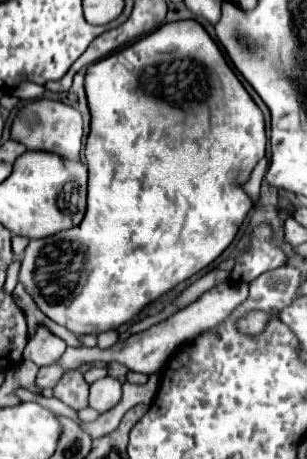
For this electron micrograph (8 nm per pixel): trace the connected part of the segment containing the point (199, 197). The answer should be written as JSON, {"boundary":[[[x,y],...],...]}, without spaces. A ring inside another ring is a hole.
{"boundary":[[[176,21],[158,27],[154,33],[138,39],[136,43],[100,59],[98,63],[88,67],[86,73],[86,95],[92,113],[90,135],[86,139],[86,165],[88,165],[88,211],[86,217],[78,227],[62,231],[58,235],[30,241],[24,251],[18,281],[24,285],[26,293],[34,299],[38,309],[56,321],[58,325],[66,327],[76,335],[90,335],[90,333],[104,333],[112,329],[120,329],[124,323],[132,321],[146,305],[174,289],[178,283],[190,279],[200,269],[208,267],[236,237],[240,225],[244,223],[248,211],[254,207],[254,201],[244,191],[244,183],[250,179],[252,169],[264,157],[266,151],[266,133],[264,133],[264,115],[258,105],[252,101],[240,79],[228,67],[224,55],[220,53],[218,45],[212,37],[204,31],[198,21]]]}

